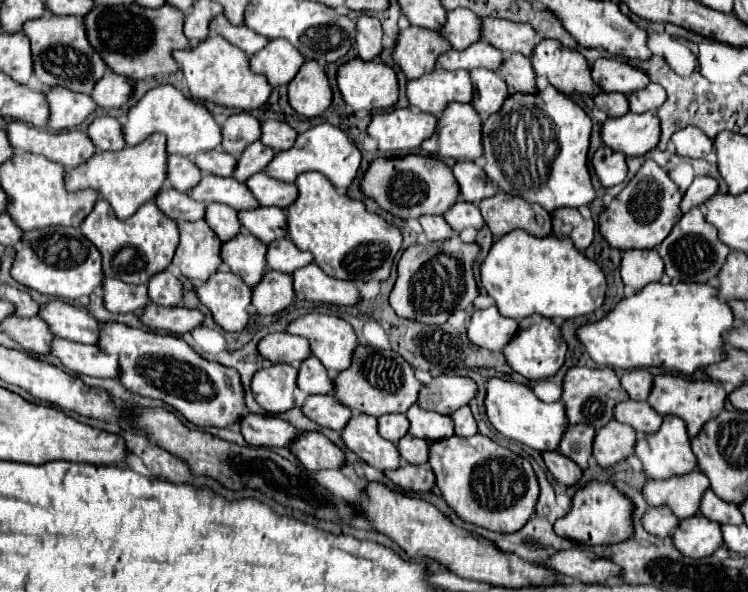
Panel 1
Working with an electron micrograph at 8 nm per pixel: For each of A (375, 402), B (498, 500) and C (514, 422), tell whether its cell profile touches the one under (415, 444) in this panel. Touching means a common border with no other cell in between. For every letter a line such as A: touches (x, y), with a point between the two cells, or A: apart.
A: apart
B: touches (428, 452)
C: apart

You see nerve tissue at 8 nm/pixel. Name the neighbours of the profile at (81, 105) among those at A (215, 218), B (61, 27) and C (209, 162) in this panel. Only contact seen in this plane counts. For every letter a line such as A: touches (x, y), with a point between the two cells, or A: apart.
A: apart
B: touches (68, 89)
C: apart

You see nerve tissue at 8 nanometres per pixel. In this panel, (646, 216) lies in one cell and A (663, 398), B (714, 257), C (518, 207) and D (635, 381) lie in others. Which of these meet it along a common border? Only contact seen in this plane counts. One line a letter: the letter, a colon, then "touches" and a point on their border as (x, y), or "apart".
A: apart
B: touches (670, 231)
C: apart
D: apart

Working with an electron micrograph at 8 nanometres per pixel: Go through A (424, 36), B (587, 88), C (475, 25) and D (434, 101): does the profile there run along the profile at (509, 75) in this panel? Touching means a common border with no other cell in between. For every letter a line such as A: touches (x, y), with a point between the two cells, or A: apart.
A: apart
B: touches (533, 66)
C: apart
D: apart

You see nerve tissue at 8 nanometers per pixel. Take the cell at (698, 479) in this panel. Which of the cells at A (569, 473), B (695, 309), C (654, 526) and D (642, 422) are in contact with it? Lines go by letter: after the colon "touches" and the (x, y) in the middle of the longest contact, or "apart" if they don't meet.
A: apart
B: apart
C: touches (668, 508)
D: apart

